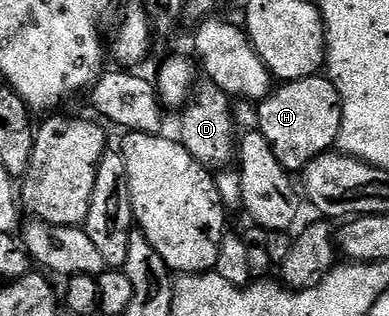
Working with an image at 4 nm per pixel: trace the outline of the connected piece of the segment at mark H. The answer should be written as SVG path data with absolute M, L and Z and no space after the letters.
M327 76L289 80L259 102L256 121L259 131L273 145L277 160L287 171L301 172L316 155L333 148L343 123L342 98Z

